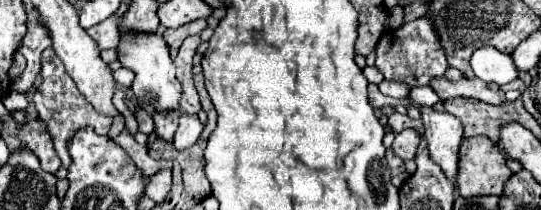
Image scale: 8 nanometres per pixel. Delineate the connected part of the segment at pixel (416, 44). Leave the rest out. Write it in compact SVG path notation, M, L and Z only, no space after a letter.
M422 16L394 32L386 32L376 44L376 68L386 80L404 82L410 88L428 86L432 78L442 78L448 68L448 60L446 52L442 52L440 36L434 32L434 20L430 20L430 16Z

